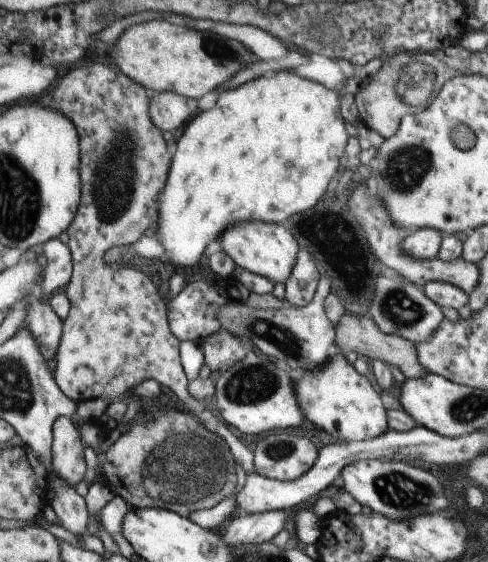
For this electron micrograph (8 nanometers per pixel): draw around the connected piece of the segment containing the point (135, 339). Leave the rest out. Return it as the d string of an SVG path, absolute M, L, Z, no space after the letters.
M91 64L85 68L75 68L73 72L60 78L59 86L53 92L53 108L69 116L79 132L80 146L80 204L66 232L71 253L73 271L65 295L70 301L70 314L62 322L62 334L58 352L53 359L53 376L57 387L69 398L81 404L85 400L104 397L117 402L126 393L139 387L147 380L156 380L162 387L172 390L185 409L200 419L212 433L227 442L234 459L245 474L255 471L253 453L232 434L223 421L219 421L203 402L191 396L189 380L181 367L180 341L171 332L166 316L166 304L157 293L153 282L139 270L130 266L107 265L105 253L113 247L126 245L131 240L139 240L141 234L157 222L155 200L165 186L171 154L167 152L167 142L163 132L155 128L149 118L150 100L147 90L137 82L129 80L113 64Z

